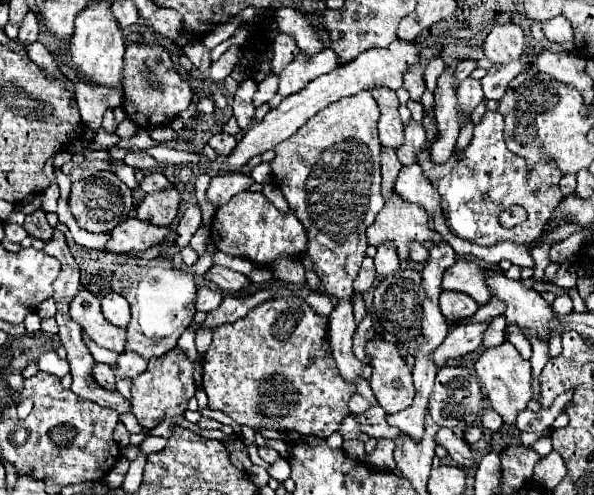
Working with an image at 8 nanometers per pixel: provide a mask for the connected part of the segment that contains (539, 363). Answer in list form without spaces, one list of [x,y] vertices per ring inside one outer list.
[[[527,335],[529,341],[533,343],[533,357],[531,357],[531,367],[533,367],[533,401],[539,403],[539,393],[541,393],[541,387],[539,387],[539,377],[541,377],[541,369],[545,367],[547,363],[547,343],[535,339],[533,335]]]

